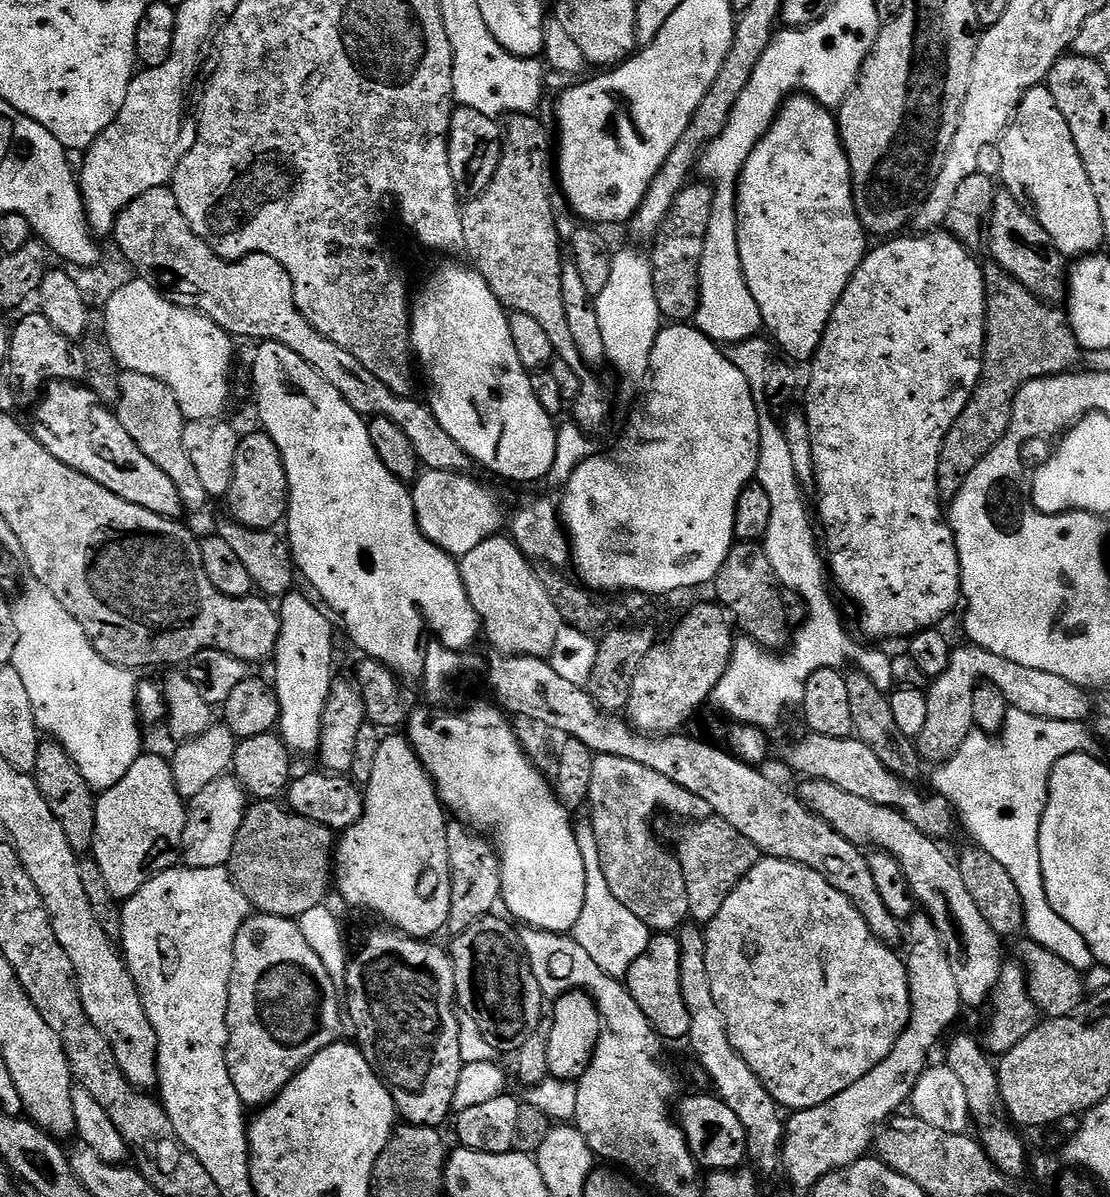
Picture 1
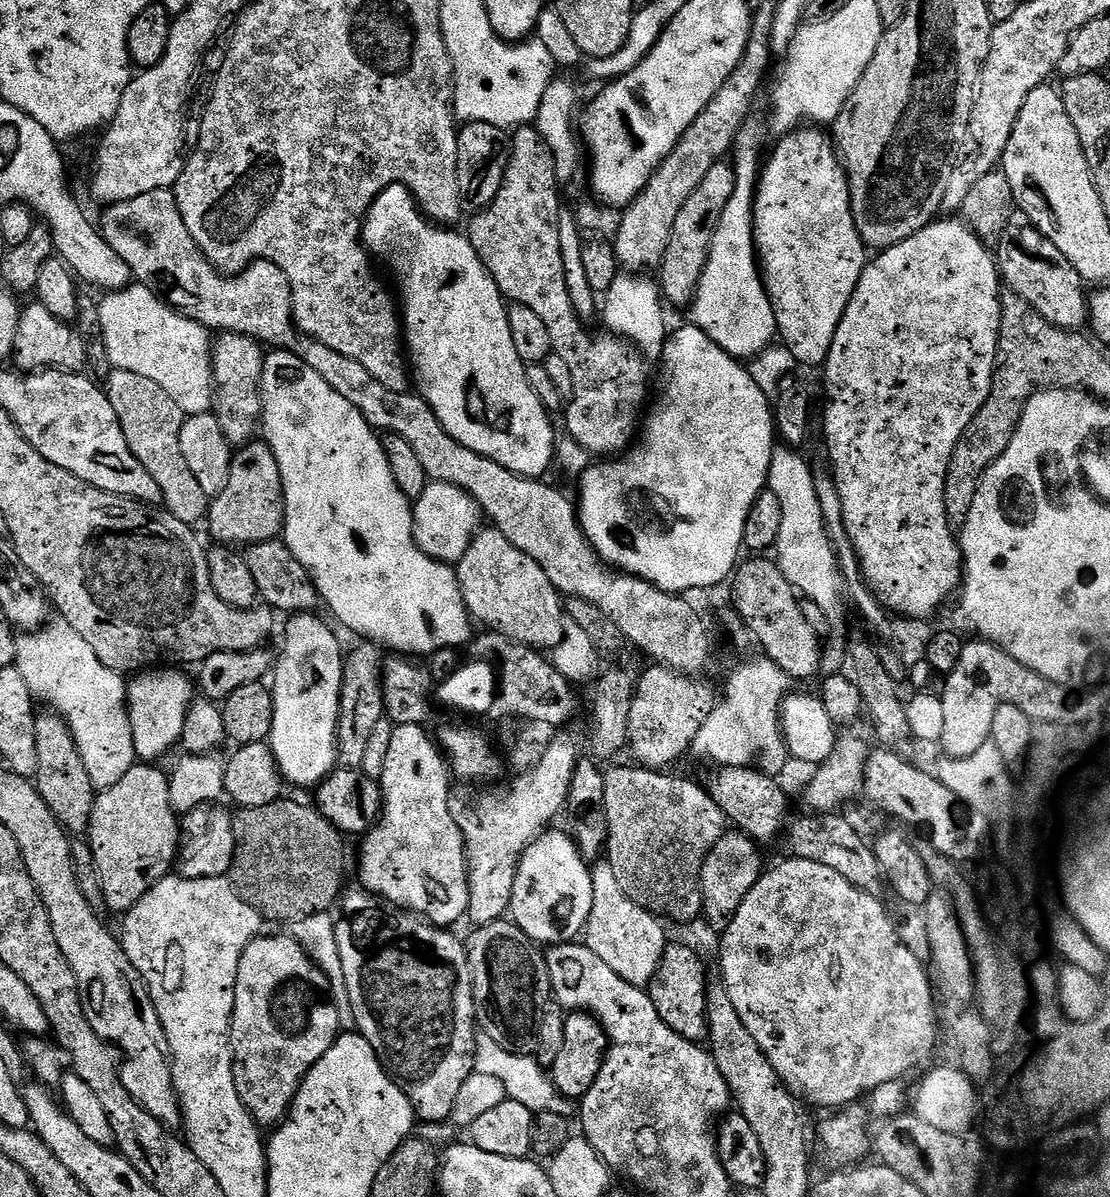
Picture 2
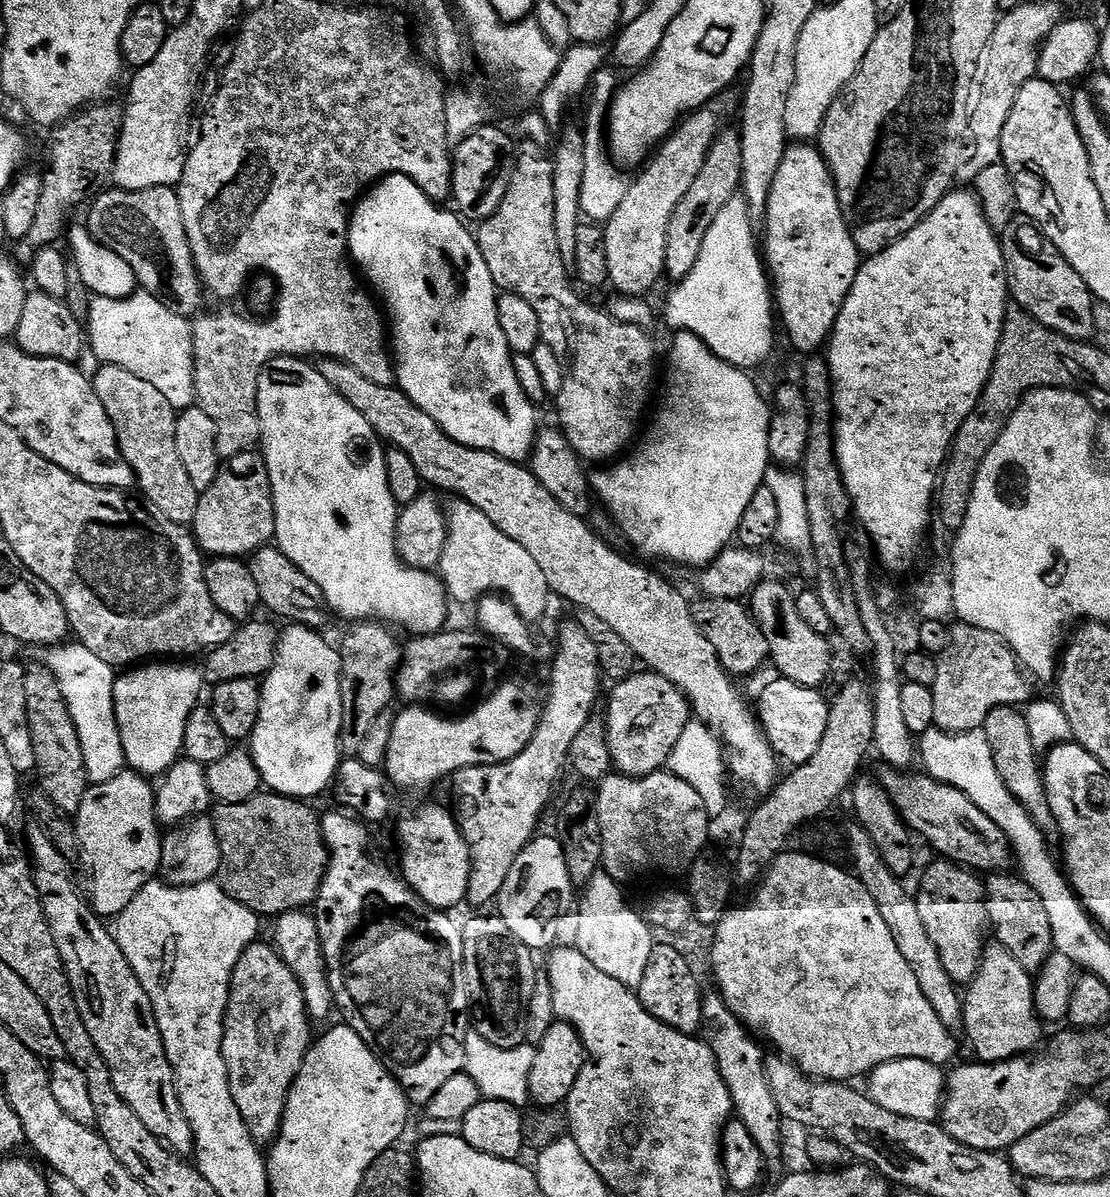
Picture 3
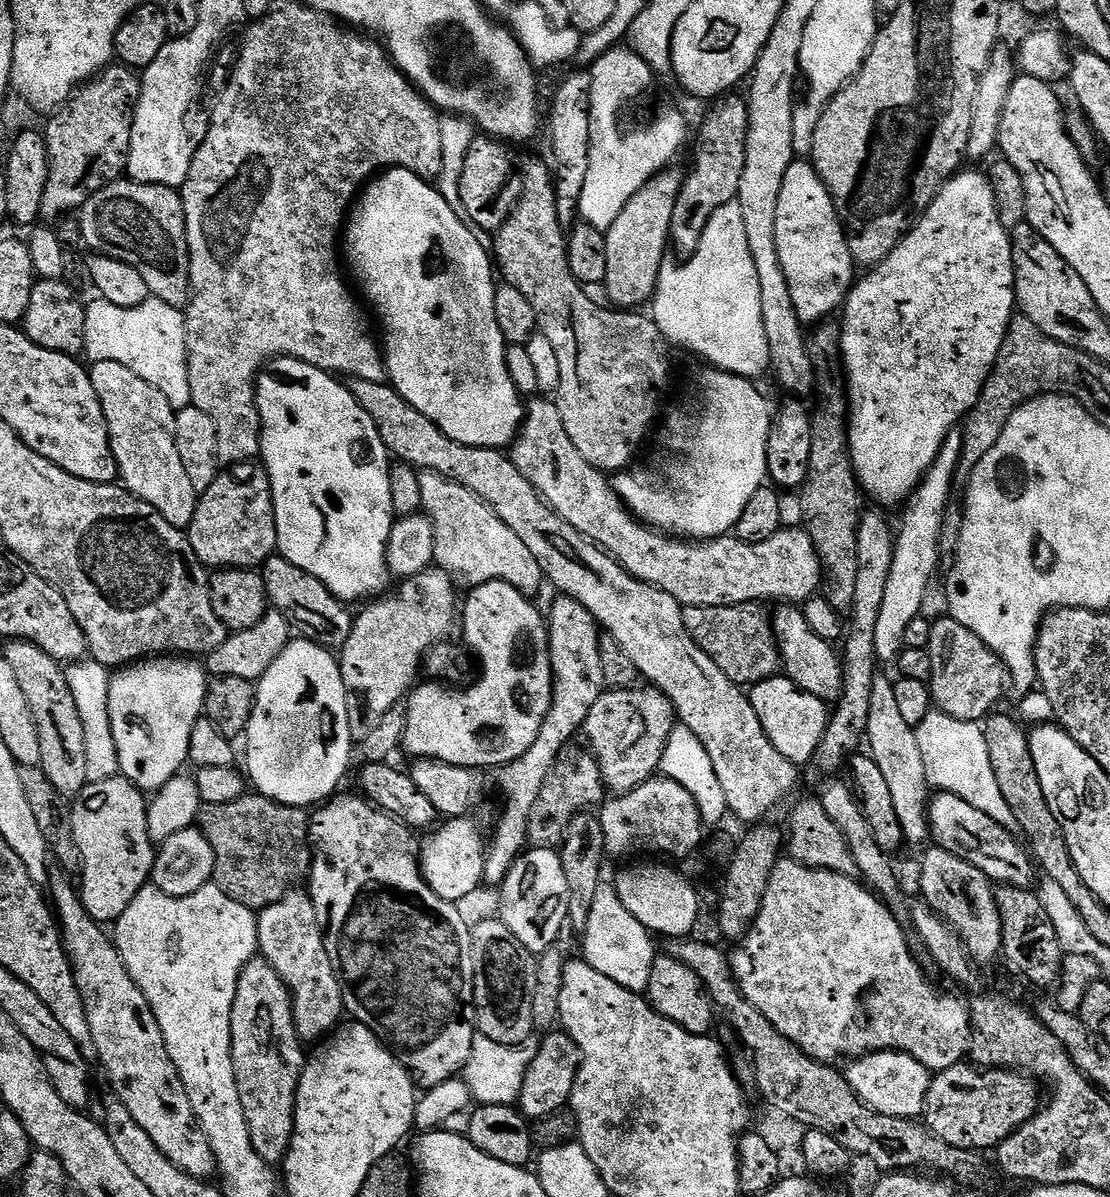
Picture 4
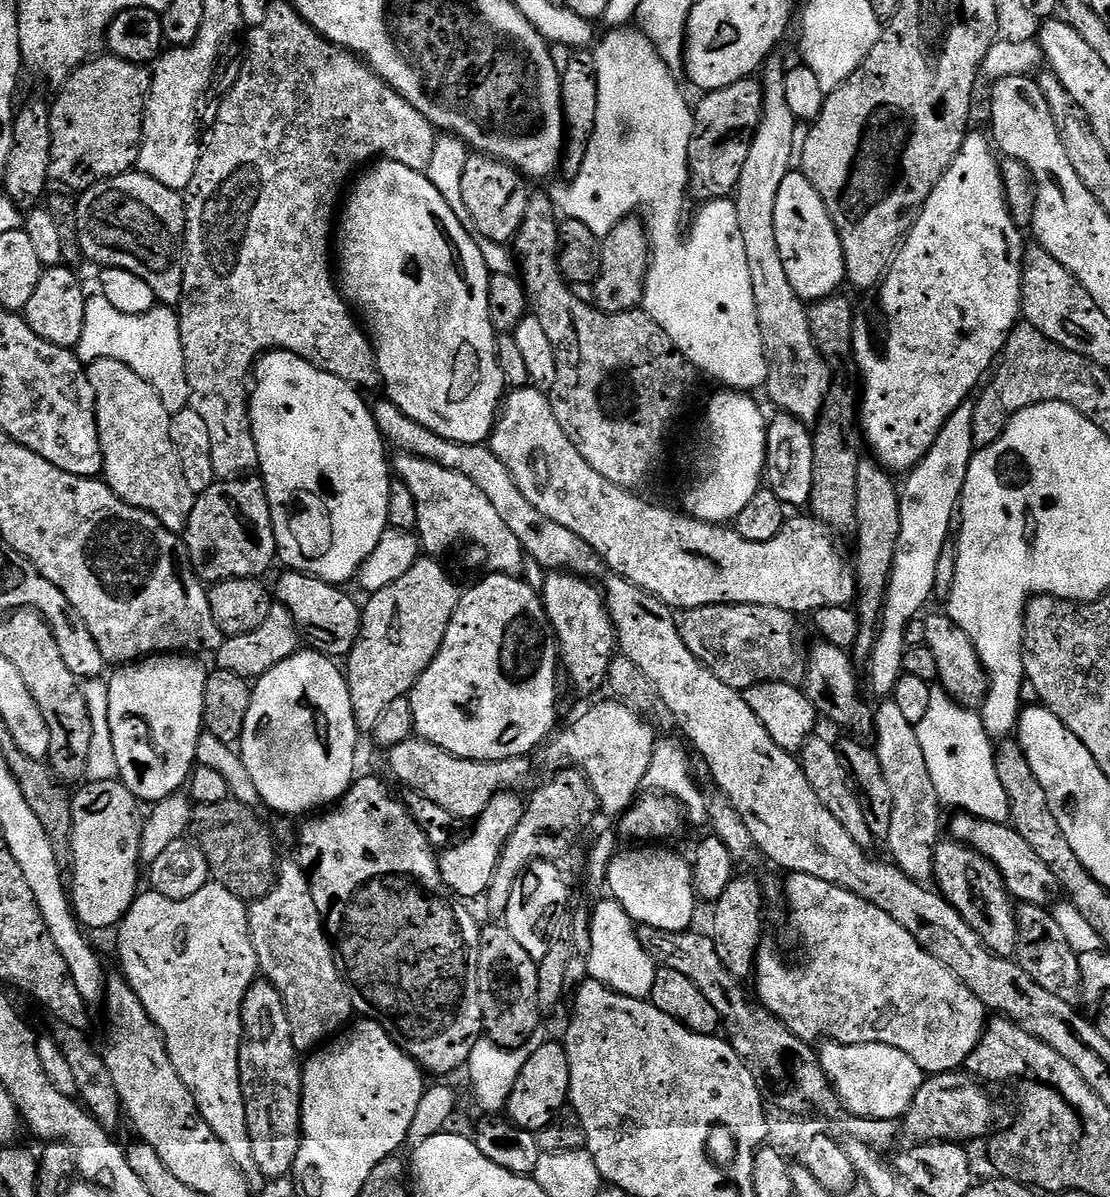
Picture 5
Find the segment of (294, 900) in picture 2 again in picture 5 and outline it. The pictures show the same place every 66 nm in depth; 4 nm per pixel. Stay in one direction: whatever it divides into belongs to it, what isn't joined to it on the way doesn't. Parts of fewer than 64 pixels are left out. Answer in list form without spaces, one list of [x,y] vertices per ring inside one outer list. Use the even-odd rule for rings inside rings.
[[[231,798],[213,804],[198,804],[192,810],[191,835],[194,843],[200,847],[208,863],[209,877],[215,883],[221,884],[230,894],[234,894],[242,901],[251,902],[261,900],[272,885],[276,883],[278,875],[278,855],[276,856],[276,840],[272,832],[256,817],[256,808],[248,808]]]

